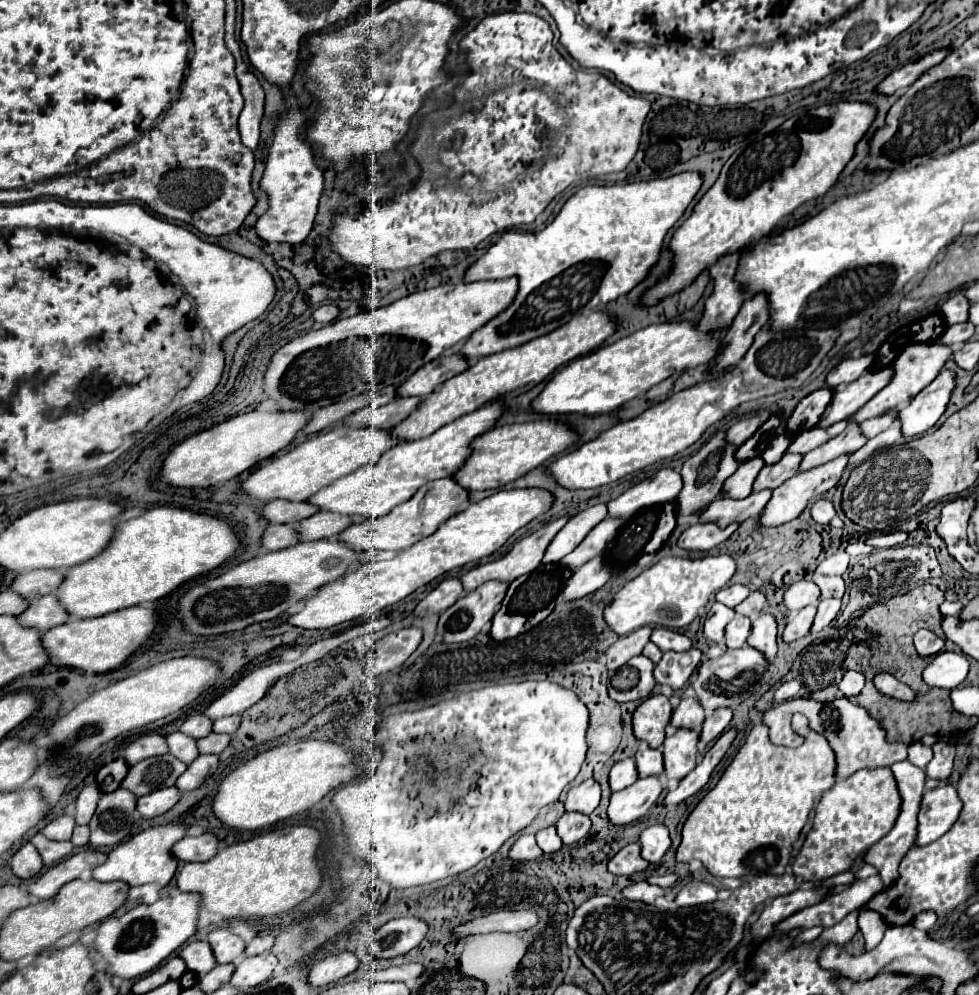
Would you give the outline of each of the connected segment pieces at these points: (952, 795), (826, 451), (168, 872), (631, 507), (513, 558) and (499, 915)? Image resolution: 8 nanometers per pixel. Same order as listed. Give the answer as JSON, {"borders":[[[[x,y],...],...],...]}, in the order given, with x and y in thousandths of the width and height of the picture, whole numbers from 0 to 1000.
{"borders":[[[[972,789],[946,795],[938,817],[938,837],[934,851],[944,851],[960,843],[974,829],[981,813],[983,805],[979,803],[979,797]]],[[[868,423],[866,429],[854,437],[852,441],[844,443],[842,447],[838,447],[836,451],[829,451],[827,455],[821,457],[819,461],[819,467],[817,467],[817,473],[823,473],[823,471],[829,471],[829,469],[836,469],[856,457],[862,457],[862,455],[870,455],[870,453],[876,453],[883,445],[887,443],[885,437],[880,437],[880,431],[874,423]]],[[[184,827],[153,831],[153,833],[137,839],[137,841],[133,841],[131,845],[123,847],[118,853],[114,853],[110,857],[108,867],[104,867],[102,871],[98,871],[94,875],[94,883],[104,885],[104,887],[127,885],[133,891],[149,889],[149,887],[159,887],[159,889],[168,891],[178,881],[178,875],[180,875],[180,869],[182,869],[182,865],[174,859],[174,853],[188,839],[190,839],[190,835],[188,835],[188,829],[184,829]]],[[[674,471],[668,479],[644,489],[633,499],[621,506],[621,520],[637,522],[652,516],[656,510],[691,504],[697,493],[697,479],[688,471]]],[[[572,520],[572,522],[556,528],[552,534],[535,540],[513,562],[480,572],[476,578],[470,580],[472,588],[474,588],[474,594],[476,596],[484,594],[486,590],[490,590],[492,586],[496,586],[501,582],[511,582],[511,584],[521,586],[527,580],[539,578],[545,572],[550,572],[560,548],[568,540],[568,536],[578,528],[580,522],[582,520]]],[[[511,914],[511,916],[505,916],[501,920],[480,924],[476,928],[476,936],[480,936],[480,940],[494,940],[494,938],[505,938],[505,936],[515,936],[515,938],[537,936],[537,934],[547,932],[550,926],[552,924],[545,916]]]]}

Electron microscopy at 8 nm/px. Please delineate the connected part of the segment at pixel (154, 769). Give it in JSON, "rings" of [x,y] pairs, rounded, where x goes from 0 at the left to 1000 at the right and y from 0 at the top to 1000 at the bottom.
{"rings":[[[174,757],[163,761],[153,761],[133,771],[129,783],[125,785],[125,791],[135,795],[139,801],[145,801],[159,793],[176,791],[188,775],[190,769]]]}

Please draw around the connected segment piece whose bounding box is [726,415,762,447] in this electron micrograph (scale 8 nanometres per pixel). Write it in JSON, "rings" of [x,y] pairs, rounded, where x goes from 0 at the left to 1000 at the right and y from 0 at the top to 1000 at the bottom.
{"rings":[[[774,417],[766,419],[766,421],[756,421],[754,425],[750,425],[746,431],[744,431],[744,437],[742,441],[746,441],[746,445],[750,445],[752,449],[756,449],[760,443],[764,443],[772,431],[778,427],[778,421]]]}

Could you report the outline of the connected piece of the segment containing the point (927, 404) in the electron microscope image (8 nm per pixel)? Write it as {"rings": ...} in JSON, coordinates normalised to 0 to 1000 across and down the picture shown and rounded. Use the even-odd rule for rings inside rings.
{"rings":[[[962,371],[958,381],[938,397],[938,401],[930,403],[917,417],[917,423],[921,425],[923,439],[934,439],[950,433],[956,423],[966,413],[966,407],[972,399],[972,393],[977,389],[977,375],[970,371]]]}

